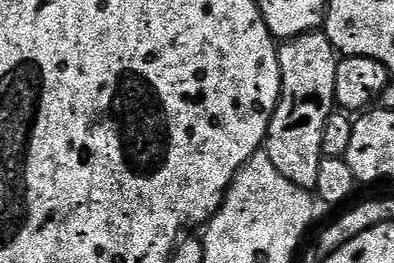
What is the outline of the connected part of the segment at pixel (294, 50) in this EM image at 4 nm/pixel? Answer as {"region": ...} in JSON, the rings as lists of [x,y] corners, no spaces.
{"region":[[[323,32],[286,39],[278,51],[281,96],[267,129],[265,152],[285,180],[311,192],[317,184],[317,168],[321,168],[324,157],[321,132],[325,132],[325,120],[336,109],[333,83],[337,81],[340,55]]]}

